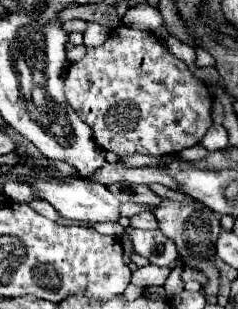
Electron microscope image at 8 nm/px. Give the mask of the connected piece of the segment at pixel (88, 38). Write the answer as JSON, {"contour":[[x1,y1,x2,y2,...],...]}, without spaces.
{"contour":[[91,22,87,26,87,30,83,32,83,44,85,46,101,46,101,44,105,44,107,38,109,38,109,28,105,28,97,22]]}

